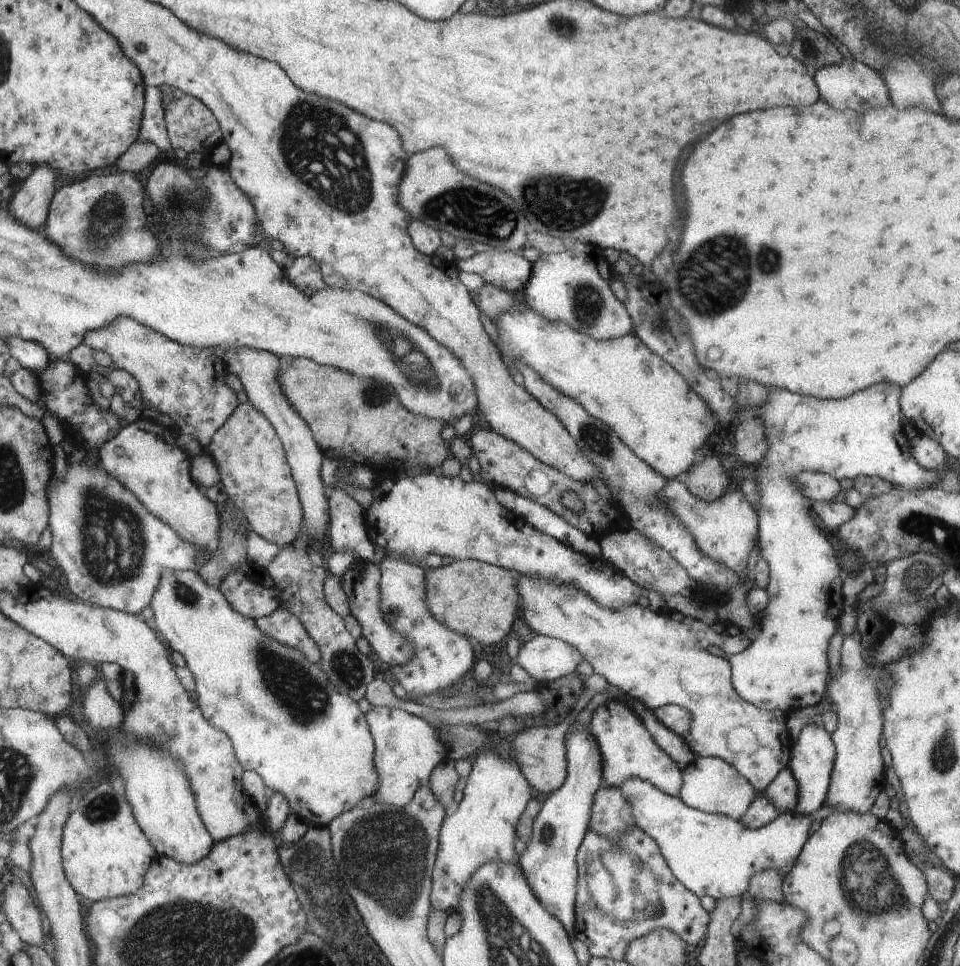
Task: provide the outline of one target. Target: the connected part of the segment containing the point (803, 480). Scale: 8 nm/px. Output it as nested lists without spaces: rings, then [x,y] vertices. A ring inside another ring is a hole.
[[[811,471],[802,472],[797,476],[797,486],[808,500],[819,502],[831,502],[842,489],[840,482],[832,476]]]

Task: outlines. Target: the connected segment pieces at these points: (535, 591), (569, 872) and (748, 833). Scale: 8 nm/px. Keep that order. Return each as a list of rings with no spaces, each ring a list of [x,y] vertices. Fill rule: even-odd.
[[[510,571],[510,574],[517,580],[518,583],[518,592],[520,598],[520,610],[524,613],[524,620],[526,620],[527,624],[537,632],[538,635],[544,635],[547,637],[554,637],[556,639],[562,640],[566,642],[566,644],[570,644],[572,648],[576,649],[577,652],[582,654],[583,660],[586,660],[590,666],[594,669],[594,673],[599,674],[604,677],[606,681],[608,681],[608,685],[615,686],[622,693],[626,692],[632,698],[636,698],[645,704],[647,708],[652,710],[656,710],[658,707],[663,707],[664,704],[672,704],[674,703],[684,710],[688,710],[692,720],[690,721],[690,726],[688,730],[683,734],[683,739],[685,743],[690,747],[690,750],[697,756],[703,757],[716,757],[729,762],[750,784],[754,787],[754,790],[758,794],[764,794],[766,788],[771,782],[774,782],[778,773],[788,767],[789,760],[791,759],[791,747],[792,740],[789,736],[789,732],[786,728],[787,723],[787,713],[782,710],[772,710],[771,712],[767,712],[764,710],[760,710],[756,706],[750,704],[746,700],[743,700],[735,691],[734,688],[730,684],[730,675],[731,675],[731,667],[730,667],[730,658],[736,656],[736,654],[740,654],[740,652],[746,651],[746,648],[751,644],[751,633],[745,633],[741,631],[738,627],[733,624],[712,624],[708,625],[701,620],[696,620],[692,618],[688,618],[688,616],[683,616],[677,611],[672,610],[662,610],[658,612],[653,612],[650,608],[643,608],[639,604],[636,606],[626,606],[624,610],[620,610],[620,612],[614,612],[614,610],[606,610],[606,608],[602,608],[602,606],[598,606],[598,602],[594,602],[594,598],[590,598],[590,596],[586,596],[582,590],[576,590],[572,584],[556,584],[556,582],[548,583],[547,581],[543,581],[538,577],[523,577],[521,574],[517,574],[514,571]],[[744,725],[748,726],[754,734],[756,734],[758,739],[758,748],[754,750],[753,754],[747,754],[744,752],[732,752],[730,748],[728,748],[728,733],[734,728],[738,728],[738,726]]]
[[[587,730],[572,734],[566,742],[567,775],[558,790],[543,797],[541,811],[533,824],[530,842],[522,856],[519,867],[523,870],[532,894],[540,904],[562,924],[572,940],[575,936],[577,895],[576,853],[585,832],[589,829],[591,808],[596,791],[604,783],[603,762],[595,736]]]
[[[627,778],[616,789],[628,801],[635,825],[656,841],[672,874],[699,899],[702,896],[710,896],[716,901],[724,897],[738,897],[741,900],[742,897],[749,896],[748,883],[752,874],[768,868],[780,870],[784,878],[785,874],[793,868],[793,862],[800,854],[808,835],[812,834],[810,816],[794,811],[778,815],[760,828],[751,829],[729,816],[707,813],[688,806],[679,797],[666,794],[651,782],[639,778]]]

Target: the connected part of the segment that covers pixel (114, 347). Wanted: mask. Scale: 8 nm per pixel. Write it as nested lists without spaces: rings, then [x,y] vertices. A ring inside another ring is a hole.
[[[116,317],[106,328],[85,332],[83,344],[93,351],[108,353],[118,369],[125,370],[138,381],[144,400],[158,412],[168,414],[182,434],[196,439],[204,448],[208,448],[214,434],[239,404],[236,393],[225,383],[229,374],[227,364],[216,356],[213,349],[184,346],[150,327],[138,324],[133,318]],[[185,381],[195,382],[202,389],[200,405],[184,408],[180,398]]]

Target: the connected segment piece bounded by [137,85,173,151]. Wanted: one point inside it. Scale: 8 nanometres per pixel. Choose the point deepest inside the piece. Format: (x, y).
(153, 128)

